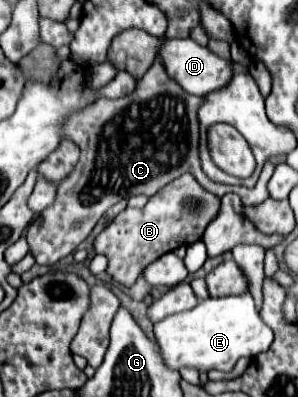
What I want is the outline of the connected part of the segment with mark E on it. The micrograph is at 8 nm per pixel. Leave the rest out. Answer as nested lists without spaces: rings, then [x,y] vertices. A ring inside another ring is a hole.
[[[249,292],[223,298],[207,298],[193,310],[171,314],[155,322],[155,338],[167,366],[179,370],[183,366],[197,368],[199,372],[223,370],[229,372],[239,358],[253,358],[267,352],[273,342],[273,330],[261,320],[257,304]]]

